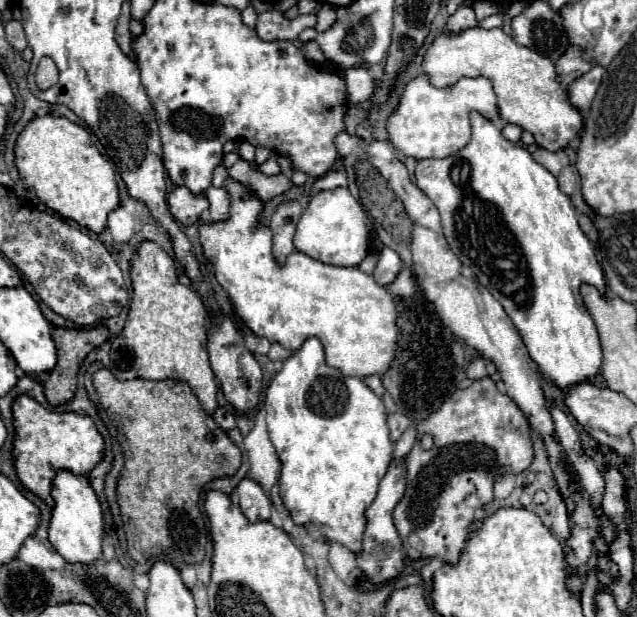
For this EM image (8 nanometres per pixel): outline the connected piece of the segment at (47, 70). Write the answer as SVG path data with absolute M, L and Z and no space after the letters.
M44 57L36 69L36 85L40 89L48 89L58 83L58 67L50 57Z

